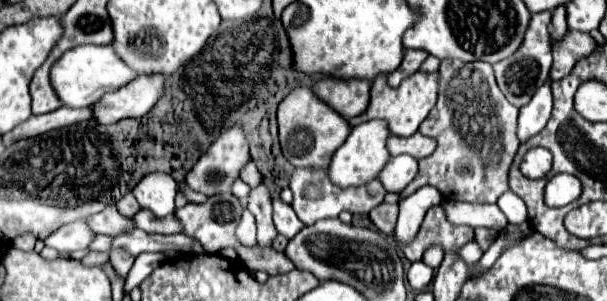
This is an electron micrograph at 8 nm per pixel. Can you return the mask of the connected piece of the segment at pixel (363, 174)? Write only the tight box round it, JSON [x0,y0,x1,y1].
[328,120,390,188]

